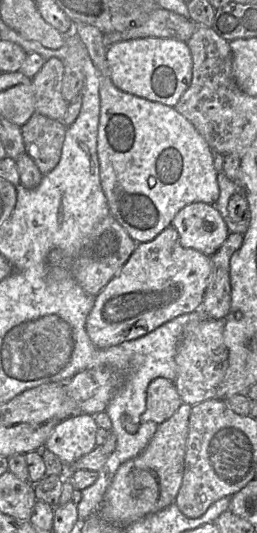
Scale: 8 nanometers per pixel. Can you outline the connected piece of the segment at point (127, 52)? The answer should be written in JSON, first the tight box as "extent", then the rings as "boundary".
{"extent":[106,37,192,107],"boundary":[[[146,37],[113,43],[106,50],[113,84],[132,95],[175,107],[192,79],[192,56],[186,42],[173,38]]]}

